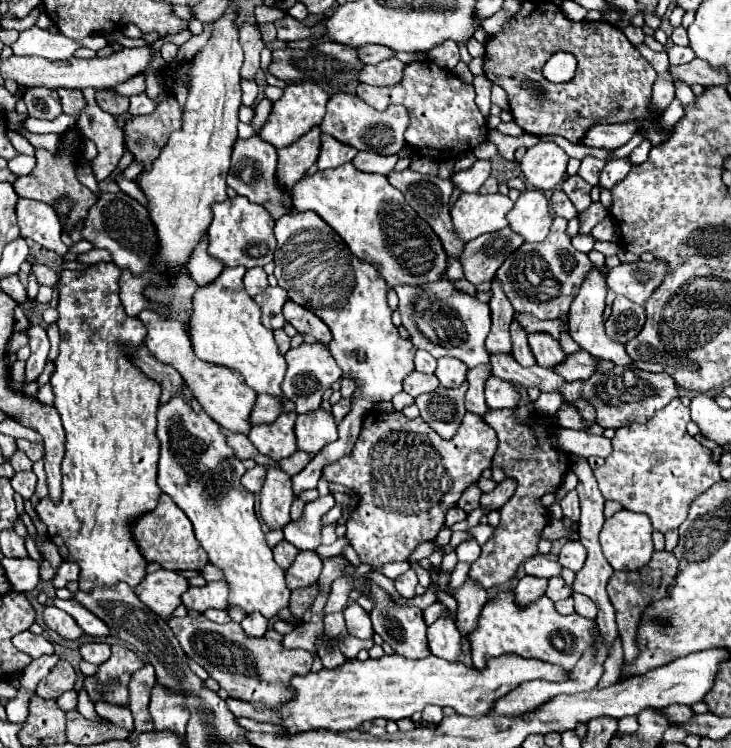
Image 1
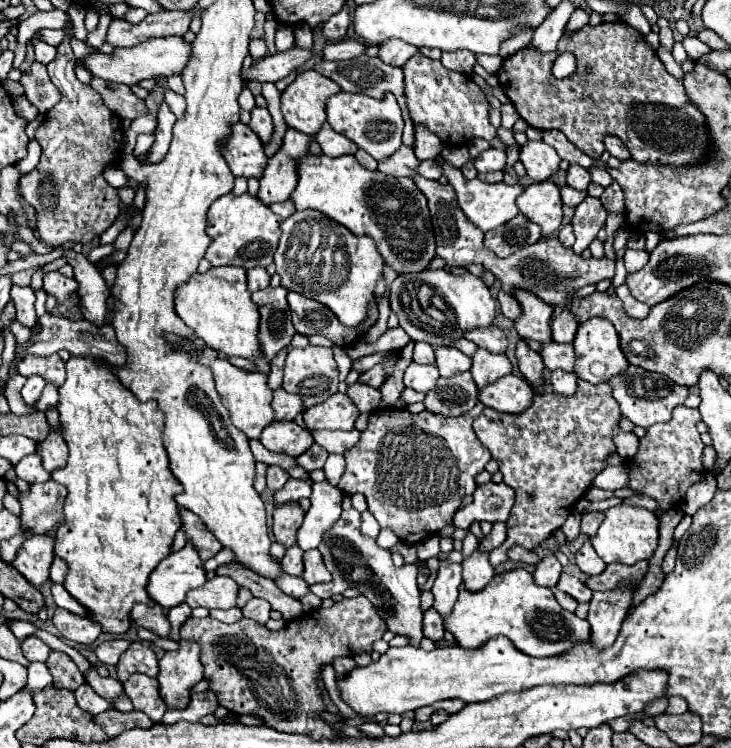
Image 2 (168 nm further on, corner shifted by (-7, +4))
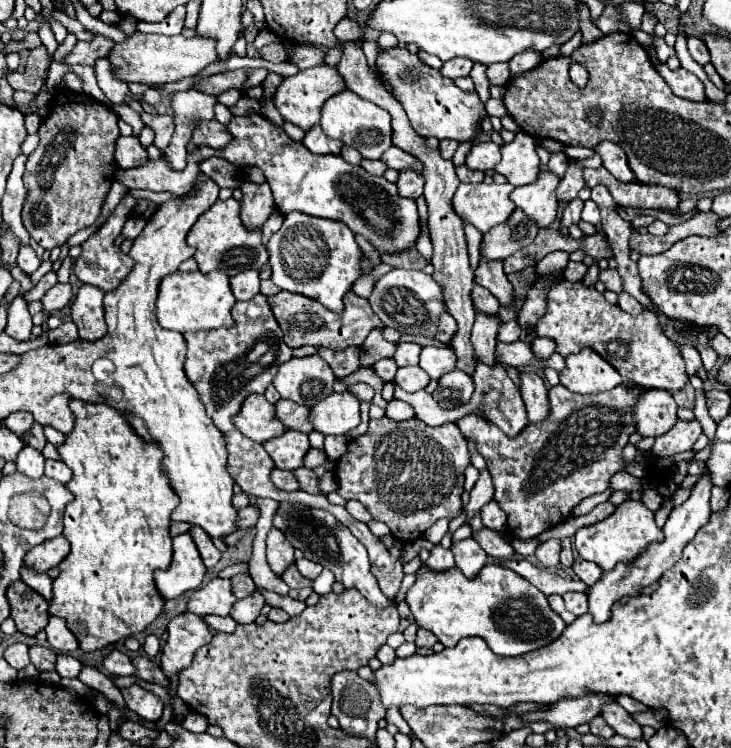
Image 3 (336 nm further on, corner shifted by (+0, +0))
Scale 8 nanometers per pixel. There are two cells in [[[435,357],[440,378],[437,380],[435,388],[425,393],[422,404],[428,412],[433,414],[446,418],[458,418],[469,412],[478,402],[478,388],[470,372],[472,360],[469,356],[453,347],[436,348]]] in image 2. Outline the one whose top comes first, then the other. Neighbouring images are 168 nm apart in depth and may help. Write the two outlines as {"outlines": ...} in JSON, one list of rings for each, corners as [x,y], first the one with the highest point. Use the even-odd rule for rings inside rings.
{"outlines":[[[[453,347],[436,348],[435,357],[440,377],[451,377],[468,372],[472,366],[471,358]]],[[[470,371],[451,377],[440,377],[435,388],[425,393],[422,402],[428,412],[446,418],[458,418],[478,402],[478,388]]]]}

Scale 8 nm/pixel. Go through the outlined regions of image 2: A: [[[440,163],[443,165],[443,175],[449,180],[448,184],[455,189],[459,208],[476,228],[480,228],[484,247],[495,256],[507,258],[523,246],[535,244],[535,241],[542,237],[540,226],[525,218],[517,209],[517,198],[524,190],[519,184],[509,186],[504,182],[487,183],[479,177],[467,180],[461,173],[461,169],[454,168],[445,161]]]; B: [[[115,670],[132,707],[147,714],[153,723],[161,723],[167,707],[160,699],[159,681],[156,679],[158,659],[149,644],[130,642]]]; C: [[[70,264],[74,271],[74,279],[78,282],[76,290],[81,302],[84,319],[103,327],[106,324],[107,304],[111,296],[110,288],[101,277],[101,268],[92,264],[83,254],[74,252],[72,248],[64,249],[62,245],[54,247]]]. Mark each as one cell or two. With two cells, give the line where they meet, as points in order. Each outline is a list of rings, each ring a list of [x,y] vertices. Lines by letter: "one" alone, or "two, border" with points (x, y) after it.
A: two, border (519, 213), (501, 225), (483, 234)
B: two, border (155, 677), (142, 672), (134, 672), (123, 683)
C: one

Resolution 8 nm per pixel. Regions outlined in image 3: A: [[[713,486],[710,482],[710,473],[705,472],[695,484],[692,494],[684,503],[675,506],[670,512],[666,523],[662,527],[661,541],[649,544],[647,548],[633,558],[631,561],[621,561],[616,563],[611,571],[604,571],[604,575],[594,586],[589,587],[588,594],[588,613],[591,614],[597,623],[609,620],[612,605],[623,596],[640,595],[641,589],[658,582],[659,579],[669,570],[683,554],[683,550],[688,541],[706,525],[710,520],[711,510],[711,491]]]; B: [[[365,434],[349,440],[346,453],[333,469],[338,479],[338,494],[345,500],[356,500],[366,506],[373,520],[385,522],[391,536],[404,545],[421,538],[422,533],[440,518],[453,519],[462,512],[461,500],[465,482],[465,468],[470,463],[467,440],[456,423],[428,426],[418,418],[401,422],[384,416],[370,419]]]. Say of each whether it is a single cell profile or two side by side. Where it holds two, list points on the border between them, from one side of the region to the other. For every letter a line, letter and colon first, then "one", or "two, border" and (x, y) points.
A: one
B: one

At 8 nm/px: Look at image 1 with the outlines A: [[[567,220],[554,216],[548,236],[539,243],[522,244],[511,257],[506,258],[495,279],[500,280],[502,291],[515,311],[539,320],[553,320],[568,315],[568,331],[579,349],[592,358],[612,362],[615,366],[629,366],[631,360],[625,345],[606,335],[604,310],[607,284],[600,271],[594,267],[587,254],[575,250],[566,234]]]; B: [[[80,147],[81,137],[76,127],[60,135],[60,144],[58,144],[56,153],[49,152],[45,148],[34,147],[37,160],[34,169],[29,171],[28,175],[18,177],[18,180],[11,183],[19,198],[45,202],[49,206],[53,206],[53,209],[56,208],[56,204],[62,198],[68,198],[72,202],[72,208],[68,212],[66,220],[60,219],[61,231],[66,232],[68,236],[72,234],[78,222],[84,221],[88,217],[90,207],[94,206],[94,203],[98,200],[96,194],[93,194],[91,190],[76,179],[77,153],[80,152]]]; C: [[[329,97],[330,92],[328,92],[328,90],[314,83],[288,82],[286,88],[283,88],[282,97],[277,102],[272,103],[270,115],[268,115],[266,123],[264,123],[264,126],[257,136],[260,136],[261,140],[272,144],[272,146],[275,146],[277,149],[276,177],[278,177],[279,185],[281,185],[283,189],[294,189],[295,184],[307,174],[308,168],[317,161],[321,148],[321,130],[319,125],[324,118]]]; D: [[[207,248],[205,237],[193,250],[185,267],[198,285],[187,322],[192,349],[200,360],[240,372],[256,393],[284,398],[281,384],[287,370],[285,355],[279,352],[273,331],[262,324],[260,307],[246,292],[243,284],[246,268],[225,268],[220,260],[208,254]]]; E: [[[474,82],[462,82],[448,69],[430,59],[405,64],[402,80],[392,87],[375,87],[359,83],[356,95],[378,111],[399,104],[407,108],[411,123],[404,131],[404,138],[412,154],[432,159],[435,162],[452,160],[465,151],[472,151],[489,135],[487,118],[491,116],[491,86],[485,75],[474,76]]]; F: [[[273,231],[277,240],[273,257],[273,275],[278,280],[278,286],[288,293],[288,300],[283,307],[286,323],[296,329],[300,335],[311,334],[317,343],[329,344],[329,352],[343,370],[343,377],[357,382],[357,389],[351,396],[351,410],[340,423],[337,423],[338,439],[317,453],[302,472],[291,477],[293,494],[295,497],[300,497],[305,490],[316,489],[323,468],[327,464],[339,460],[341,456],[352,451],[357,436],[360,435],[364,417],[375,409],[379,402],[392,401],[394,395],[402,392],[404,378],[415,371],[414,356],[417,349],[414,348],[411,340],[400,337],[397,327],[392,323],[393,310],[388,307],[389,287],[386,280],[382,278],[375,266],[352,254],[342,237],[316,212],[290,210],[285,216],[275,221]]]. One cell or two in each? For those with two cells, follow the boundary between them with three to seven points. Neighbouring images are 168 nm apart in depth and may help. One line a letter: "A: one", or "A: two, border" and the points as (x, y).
A: two, border (594, 268), (586, 275), (571, 300), (566, 312), (567, 314)
B: one
C: two, border (318, 126), (315, 125), (298, 139), (277, 149)
D: two, border (224, 267), (210, 283), (198, 285)
E: two, border (471, 83), (474, 88), (475, 104), (479, 112), (486, 119)
F: two, border (288, 299), (307, 307), (323, 322), (331, 335), (329, 343)

